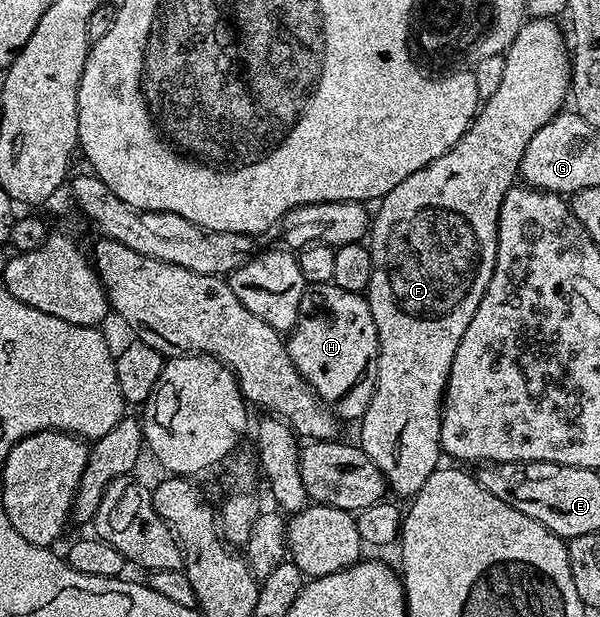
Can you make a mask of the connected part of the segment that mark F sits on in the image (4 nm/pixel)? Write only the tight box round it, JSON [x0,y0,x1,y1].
[359,17,571,499]

